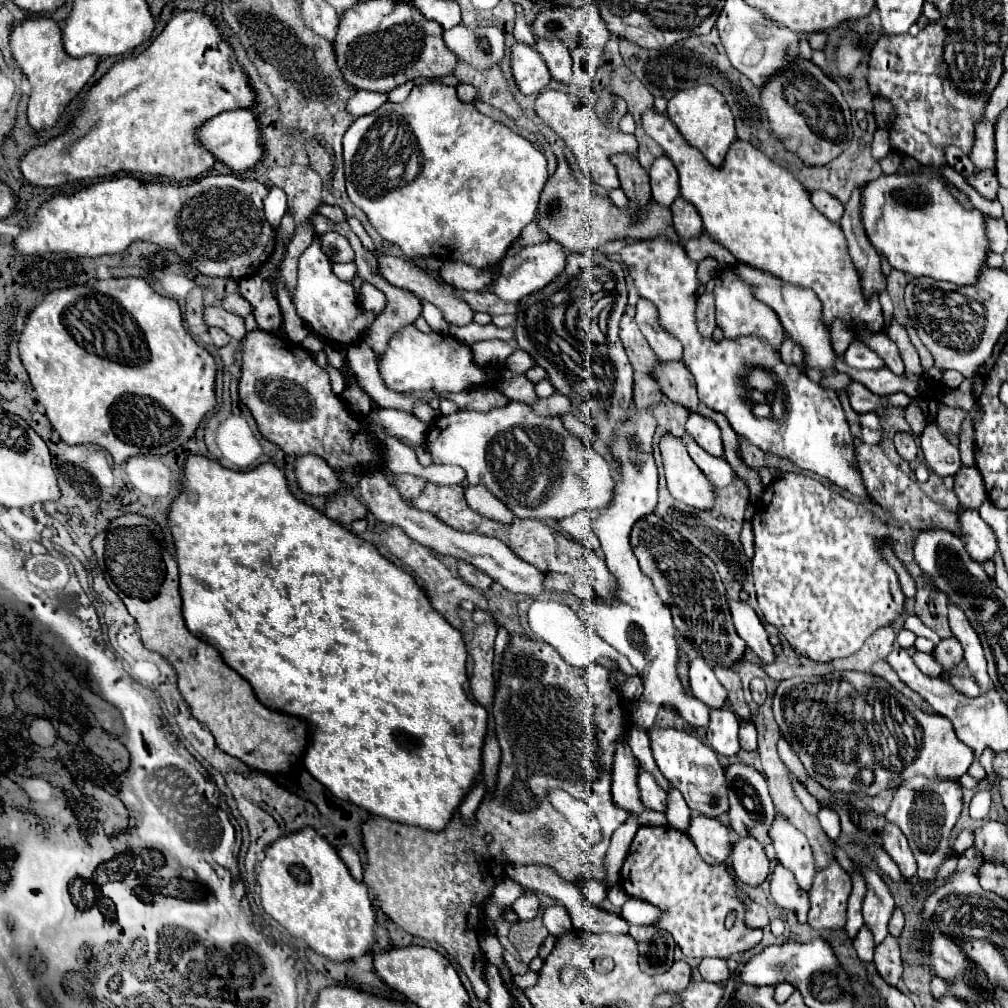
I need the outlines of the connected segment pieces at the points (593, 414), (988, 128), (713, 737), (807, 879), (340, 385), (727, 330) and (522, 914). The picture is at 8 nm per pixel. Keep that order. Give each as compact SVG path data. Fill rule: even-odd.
M566 250L564 272L518 306L518 346L548 372L548 380L558 392L574 398L572 404L594 422L602 442L612 436L616 424L624 422L632 402L632 366L618 338L618 324L628 300L626 274L620 266L612 260L610 270L592 264L588 254ZM600 312L606 316L602 324Z
M978 120L974 124L974 144L970 150L970 160L976 168L992 168L996 164L996 150L994 150L994 124L990 120Z
M720 708L710 712L710 726L706 740L708 744L724 756L734 756L740 752L740 742L738 742L738 726L740 722L736 720L736 714L732 710Z
M776 814L776 824L772 824L772 842L782 866L796 876L796 882L804 892L810 892L816 864L806 836L800 834L798 828L788 824L784 816Z
M328 366L328 374L330 374L330 380L332 380L332 390L338 396L342 396L342 392L346 390L346 378L344 378L344 374L340 370L332 368L332 366Z
M726 268L716 278L714 292L716 292L716 322L724 330L724 338L756 334L762 340L770 342L774 346L774 350L778 352L782 338L786 336L784 328L782 328L776 312L772 312L772 308L768 308L766 304L760 304L760 300L756 300L752 296L752 288L748 288L748 284L740 284L740 280L736 280L736 274L730 268Z
M528 892L526 896L520 896L514 904L512 904L512 910L518 914L520 920L530 920L536 916L536 910L538 910L538 896Z

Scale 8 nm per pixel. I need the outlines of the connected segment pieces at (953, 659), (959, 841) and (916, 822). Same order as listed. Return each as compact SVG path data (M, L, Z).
M952 636L952 638L946 638L946 640L940 640L940 644L936 646L934 654L932 654L946 670L952 670L956 668L962 658L964 658L964 650L960 646L960 642Z
M962 830L960 834L958 834L958 838L954 840L954 850L958 852L958 854L964 854L968 848L972 848L974 846L974 834L970 832L970 830Z
M914 776L910 780L904 780L896 788L894 800L886 810L884 818L896 824L908 838L908 844L916 856L918 872L922 880L934 878L936 868L940 868L940 864L944 862L944 856L948 856L948 848L950 848L948 836L962 814L962 806L964 806L962 788L956 780L946 780L946 778L928 780L924 776Z

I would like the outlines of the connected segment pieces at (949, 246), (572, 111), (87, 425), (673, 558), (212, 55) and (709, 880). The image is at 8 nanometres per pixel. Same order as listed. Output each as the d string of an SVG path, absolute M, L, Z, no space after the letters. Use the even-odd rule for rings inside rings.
M896 172L862 186L862 196L862 220L868 238L874 248L888 258L892 268L958 286L978 282L986 266L986 256L992 250L986 236L984 214L948 180L928 172Z
M544 90L538 94L536 102L534 102L534 110L536 114L542 118L544 124L548 124L562 140L564 144L570 148L570 152L576 156L580 170L598 186L606 188L606 190L614 190L620 186L620 180L616 176L616 170L612 168L608 156L612 154L630 154L636 156L638 150L638 142L632 134L624 134L618 128L620 118L626 114L626 102L622 98L616 98L616 108L612 112L612 126L606 126L594 110L596 104L596 94L592 94L592 102L588 98L578 98L572 94L564 94L564 92L556 92L556 90Z
M108 278L108 280L96 280L94 284L82 284L82 286L70 286L62 290L54 290L30 312L28 324L24 326L20 335L20 358L28 370L32 388L36 390L36 400L46 408L46 416L52 422L54 430L60 434L60 438L66 444L96 444L110 452L112 460L116 464L126 462L130 456L136 454L168 454L172 450L178 450L184 446L204 416L214 410L216 406L216 360L214 356L194 342L194 338L184 328L184 320L180 314L180 306L172 298L164 298L144 280L144 278Z
M656 514L638 520L630 540L640 570L652 578L658 596L670 608L678 634L684 640L690 640L694 650L698 650L710 666L738 664L744 658L746 644L736 636L732 616L728 616L726 590L714 562Z
M186 10L176 14L162 34L138 56L116 62L100 82L90 90L80 116L64 134L32 148L22 160L24 178L36 186L60 186L84 178L110 178L118 174L134 176L168 176L176 182L196 178L208 172L216 158L198 140L198 130L204 122L226 110L252 108L256 102L248 74L234 54L234 48L222 38L214 20L204 10Z
M638 828L620 870L620 888L630 898L650 902L662 912L654 926L670 932L686 958L728 958L754 948L762 940L762 930L752 930L742 920L742 902L736 898L728 866L706 864L688 834L676 828ZM730 912L736 914L736 922L732 930L726 930L724 922Z

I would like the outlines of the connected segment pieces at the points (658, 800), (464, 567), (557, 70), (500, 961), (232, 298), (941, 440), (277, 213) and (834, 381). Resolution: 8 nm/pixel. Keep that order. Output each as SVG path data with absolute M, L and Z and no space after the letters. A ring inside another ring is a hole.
M640 770L640 774L638 774L638 786L640 786L640 798L642 798L644 806L648 806L652 810L658 810L658 812L666 812L668 796L656 784L656 780L652 780L652 776L648 776L648 772Z
M462 560L458 562L458 574L460 574L460 578L462 578L466 584L470 584L470 586L474 586L474 588L480 588L480 590L490 588L490 584L492 584L492 578L490 578L488 574L476 570L472 564L462 562Z
M538 40L536 50L546 60L548 72L562 84L572 84L572 58L558 40Z
M484 934L482 938L480 938L480 948L482 948L482 952L486 954L486 958L488 958L488 962L492 962L492 964L496 964L498 966L498 970L500 970L500 974L502 974L502 978L504 978L504 982L508 984L508 978L510 978L510 970L506 968L506 964L504 964L504 950L502 950L502 946L500 946L500 942L498 942L498 938L496 936L492 936L492 934Z
M228 294L224 300L222 300L222 306L228 310L228 312L234 312L234 314L240 314L240 316L248 316L254 312L252 304L240 296L240 294Z
M928 424L922 434L922 452L928 466L938 476L954 476L960 470L960 456L958 448L952 446L936 424Z
M270 188L270 194L263 201L263 210L268 222L276 229L288 210L285 192L282 192L280 188Z
M838 373L835 376L822 378L820 384L822 384L824 388L839 391L842 388L847 389L852 382L854 382L854 379L847 373Z

